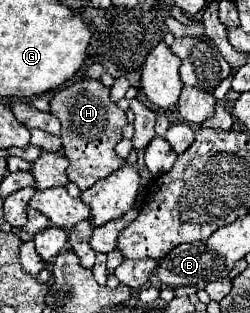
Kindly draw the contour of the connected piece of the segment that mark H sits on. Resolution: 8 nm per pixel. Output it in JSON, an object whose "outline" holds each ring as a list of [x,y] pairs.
{"outline":[[[83,78],[57,90],[49,100],[49,106],[49,112],[61,122],[63,152],[69,160],[67,176],[81,190],[91,188],[97,180],[109,176],[125,164],[125,160],[117,156],[115,144],[121,140],[121,130],[127,126],[127,118],[125,112],[115,102],[111,102],[107,86],[103,86],[99,80]]]}

